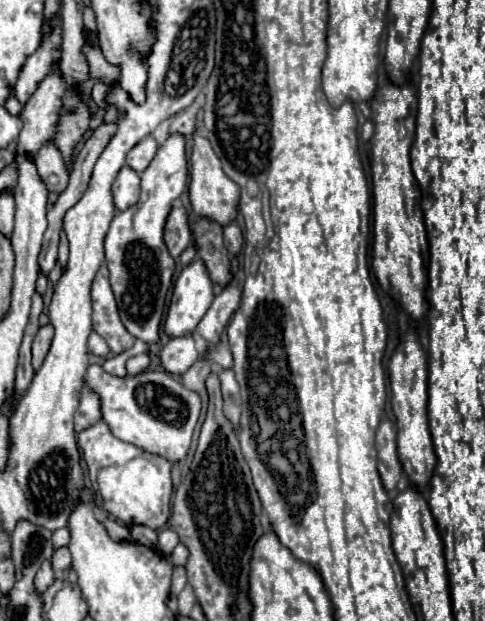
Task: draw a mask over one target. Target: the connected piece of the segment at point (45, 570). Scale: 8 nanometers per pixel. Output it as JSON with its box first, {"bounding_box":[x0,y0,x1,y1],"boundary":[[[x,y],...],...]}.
{"bounding_box":[36,560,54,592],"boundary":[[[44,560],[38,574],[36,574],[36,590],[40,592],[46,592],[46,588],[54,582],[54,570],[52,570],[52,562],[50,560]]]}

